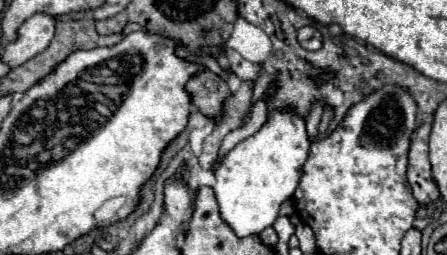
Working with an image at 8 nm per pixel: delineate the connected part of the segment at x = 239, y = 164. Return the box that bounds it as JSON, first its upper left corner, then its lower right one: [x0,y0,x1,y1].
[214,108,310,238]

